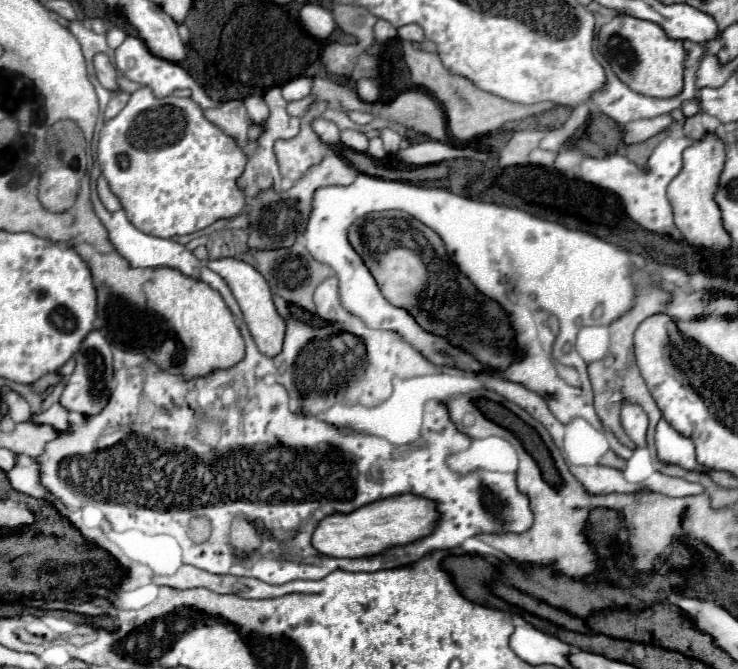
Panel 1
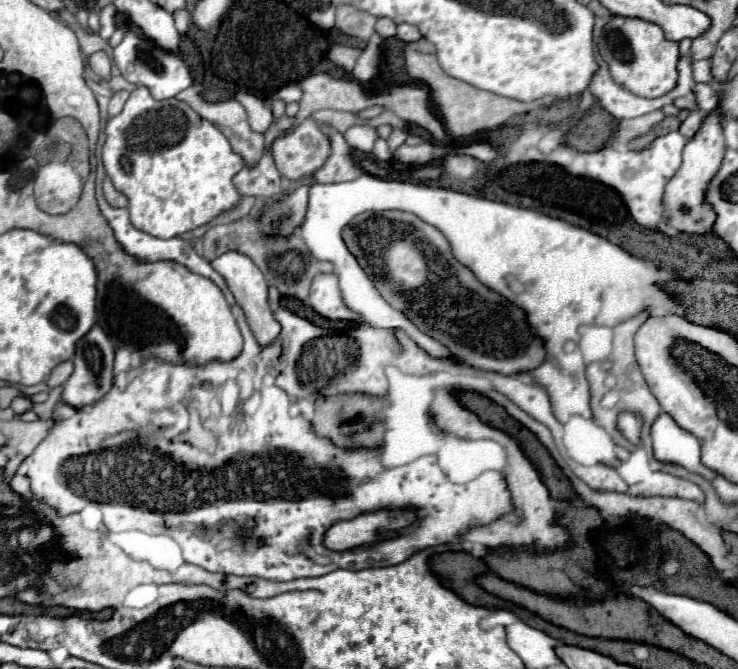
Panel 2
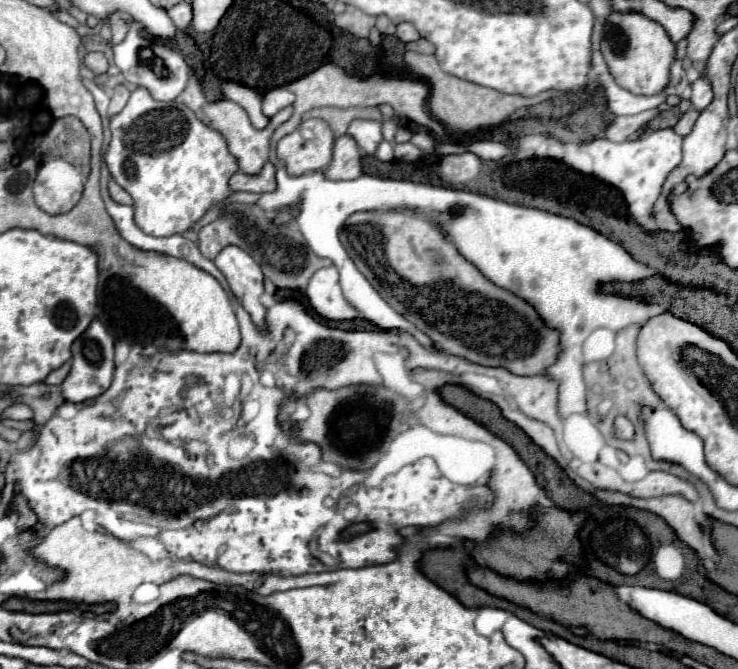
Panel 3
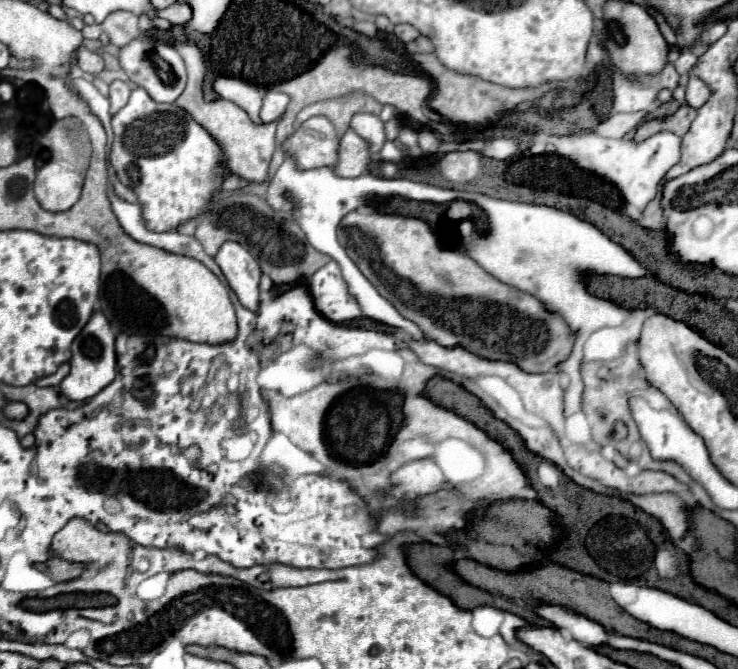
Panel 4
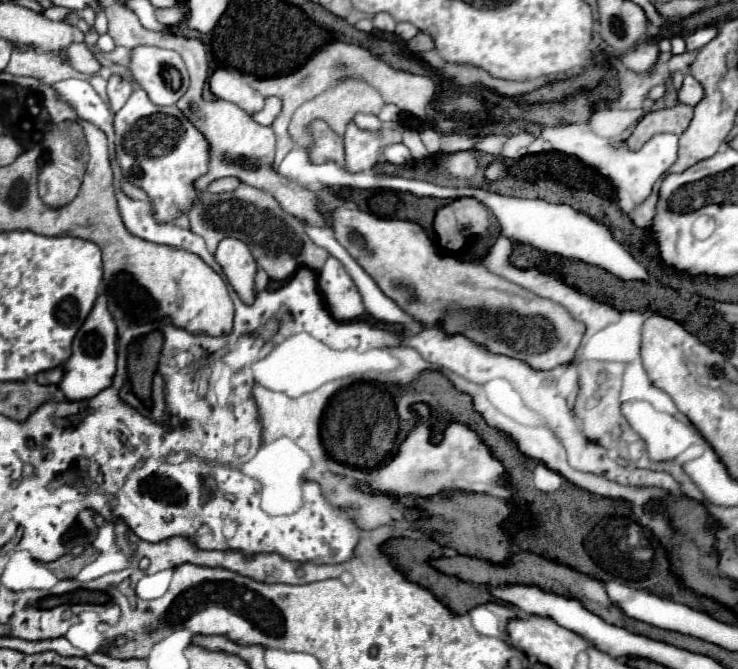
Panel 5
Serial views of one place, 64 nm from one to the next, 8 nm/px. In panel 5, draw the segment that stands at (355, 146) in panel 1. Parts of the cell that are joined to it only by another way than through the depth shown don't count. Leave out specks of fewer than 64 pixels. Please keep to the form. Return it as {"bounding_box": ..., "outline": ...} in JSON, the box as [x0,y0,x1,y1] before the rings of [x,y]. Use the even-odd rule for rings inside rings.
{"bounding_box":[354,114,382,130],"outline":[[[358,114],[356,118],[354,118],[354,122],[356,122],[356,126],[358,128],[362,128],[362,130],[382,130],[382,122],[378,120],[378,116],[374,118],[374,116],[364,116],[364,114]]]}

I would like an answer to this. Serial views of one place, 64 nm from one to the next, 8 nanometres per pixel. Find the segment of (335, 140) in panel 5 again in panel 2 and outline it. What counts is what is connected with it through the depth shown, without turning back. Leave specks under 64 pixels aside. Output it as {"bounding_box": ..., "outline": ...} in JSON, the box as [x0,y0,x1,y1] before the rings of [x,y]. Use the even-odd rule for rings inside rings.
{"bounding_box":[272,118,330,180],"outline":[[[306,118],[292,134],[280,136],[272,144],[278,172],[288,180],[302,180],[318,170],[330,154],[330,142],[320,132],[314,118]]]}

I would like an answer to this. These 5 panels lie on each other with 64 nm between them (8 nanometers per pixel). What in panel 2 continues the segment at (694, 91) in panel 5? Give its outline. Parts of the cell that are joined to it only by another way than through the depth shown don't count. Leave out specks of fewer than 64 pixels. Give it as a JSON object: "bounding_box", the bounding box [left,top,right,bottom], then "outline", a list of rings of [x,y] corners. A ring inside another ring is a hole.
{"bounding_box":[694,84,720,114],"outline":[[[696,84],[694,94],[696,94],[698,108],[704,110],[706,114],[714,112],[718,108],[718,104],[720,104],[720,92],[718,92],[718,88],[712,90],[710,84]]]}

